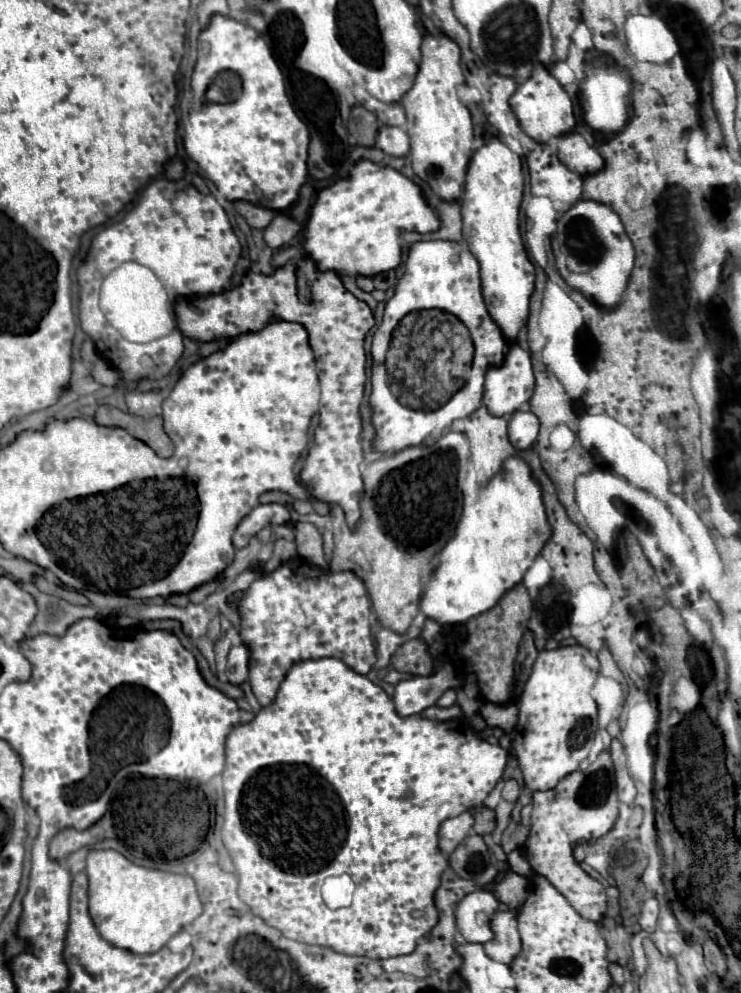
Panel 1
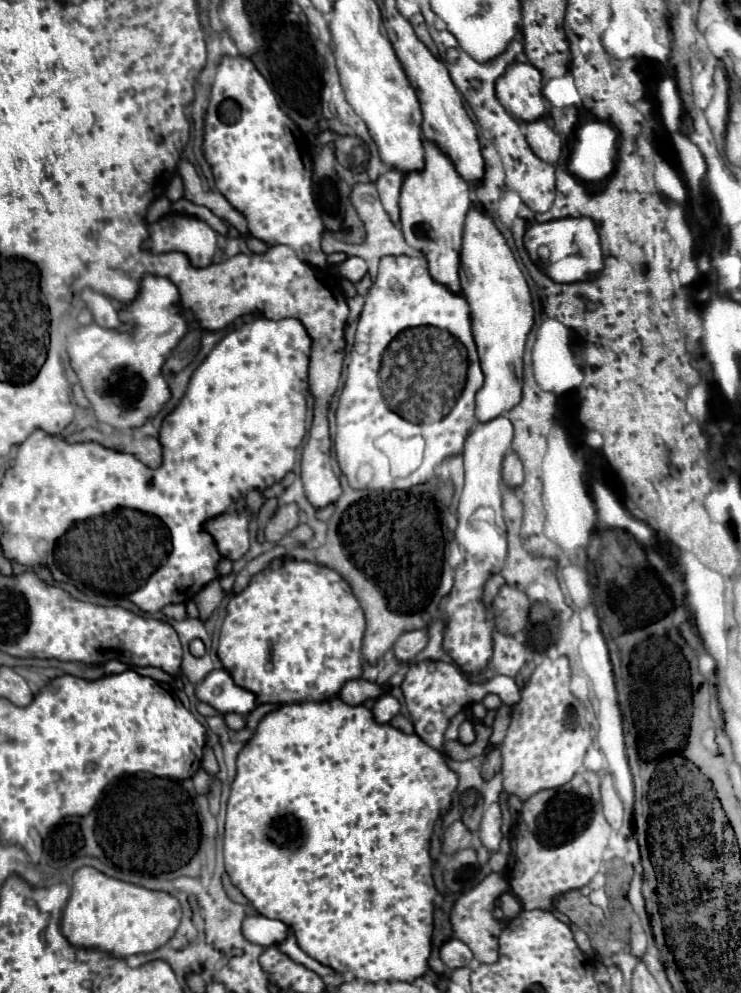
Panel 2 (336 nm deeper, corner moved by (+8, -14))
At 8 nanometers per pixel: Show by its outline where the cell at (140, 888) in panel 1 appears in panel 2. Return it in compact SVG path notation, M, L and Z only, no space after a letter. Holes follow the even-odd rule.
M83 866L73 874L71 896L61 914L61 932L73 946L99 948L125 958L161 948L175 934L179 920L181 906L171 894L115 880L91 866Z

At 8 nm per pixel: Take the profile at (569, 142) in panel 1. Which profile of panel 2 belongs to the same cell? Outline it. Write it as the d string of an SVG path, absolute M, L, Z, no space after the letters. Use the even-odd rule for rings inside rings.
M545 118L533 120L525 124L525 138L531 146L531 150L545 162L555 164L561 154L561 138L557 132L549 126Z

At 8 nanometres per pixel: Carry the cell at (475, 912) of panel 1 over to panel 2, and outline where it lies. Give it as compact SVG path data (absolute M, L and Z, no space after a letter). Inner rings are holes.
M451 938L447 940L443 946L441 946L441 960L447 968L463 968L463 966L469 966L471 960L473 960L473 954L471 950L467 948L467 944L463 944L461 940L457 938Z

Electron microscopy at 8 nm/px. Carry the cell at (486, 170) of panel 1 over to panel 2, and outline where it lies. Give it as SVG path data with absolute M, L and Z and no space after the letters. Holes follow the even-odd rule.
M475 206L465 218L459 278L463 298L471 308L473 336L485 376L483 388L475 394L475 416L477 422L487 422L495 416L501 416L503 412L509 412L521 400L521 358L527 334L533 326L533 306L529 286L503 234L495 228L493 220L485 212L477 212Z

